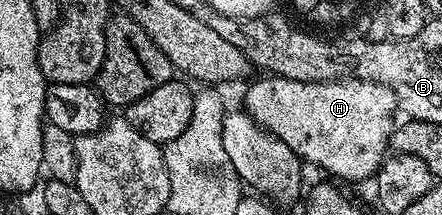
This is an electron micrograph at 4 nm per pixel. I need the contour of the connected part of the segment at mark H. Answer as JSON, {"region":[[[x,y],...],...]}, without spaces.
{"region":[[[276,76],[261,77],[258,82],[248,83],[243,109],[264,130],[294,150],[302,163],[310,162],[347,182],[372,179],[381,169],[390,149],[389,137],[395,129],[393,113],[396,115],[399,110],[391,88],[362,78],[300,82]]]}

